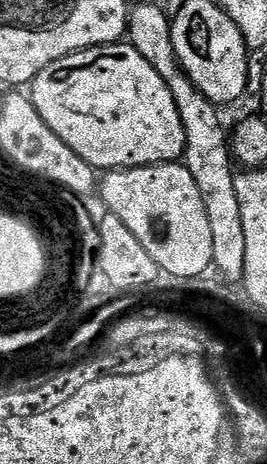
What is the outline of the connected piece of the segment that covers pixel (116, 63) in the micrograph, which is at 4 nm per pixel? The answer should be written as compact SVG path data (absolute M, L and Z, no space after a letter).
M127 41L75 51L73 55L54 61L54 65L46 65L30 84L30 98L38 113L42 113L42 121L46 121L82 161L101 172L174 163L184 154L186 133L182 129L182 117L178 117L178 105L174 105L174 97L170 89L166 89L166 81L158 77L150 61Z

